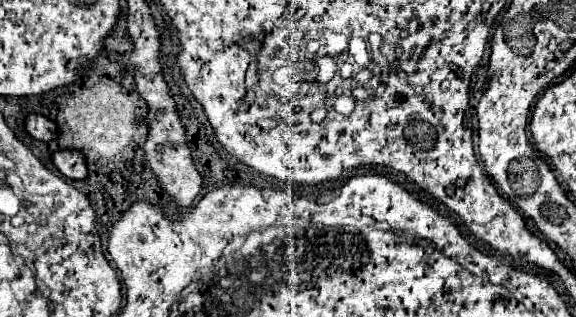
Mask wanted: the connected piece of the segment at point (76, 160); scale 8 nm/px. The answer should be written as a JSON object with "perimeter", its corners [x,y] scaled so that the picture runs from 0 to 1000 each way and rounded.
{"perimeter":[[[120,470],[95,476],[92,514],[116,565],[148,565],[151,558],[148,495],[137,476],[120,476]]]}

